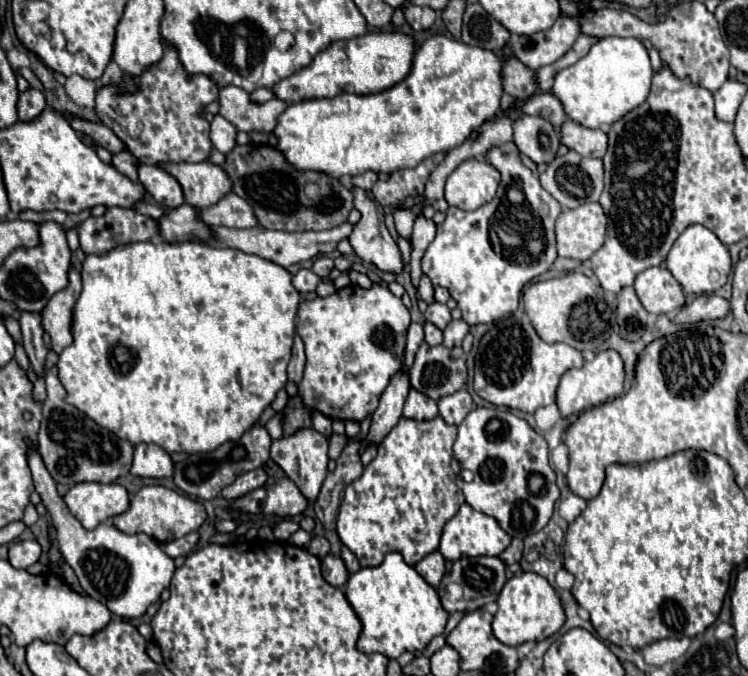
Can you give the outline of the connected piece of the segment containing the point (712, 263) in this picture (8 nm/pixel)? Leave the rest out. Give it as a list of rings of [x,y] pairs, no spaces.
[[[691,225],[679,235],[679,239],[675,241],[673,249],[665,259],[665,265],[671,271],[671,275],[681,283],[685,293],[695,293],[695,295],[715,293],[725,285],[731,273],[731,257],[727,245],[723,245],[717,239],[717,235],[703,225]]]

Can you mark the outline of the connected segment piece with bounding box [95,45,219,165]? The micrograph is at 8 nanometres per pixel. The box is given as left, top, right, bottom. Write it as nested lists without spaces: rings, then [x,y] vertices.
[[[167,47],[161,63],[149,67],[145,75],[135,77],[139,85],[137,93],[119,93],[115,85],[101,87],[97,91],[97,115],[137,157],[139,163],[157,165],[161,161],[171,163],[199,163],[207,161],[211,153],[209,121],[201,117],[207,103],[217,101],[219,87],[205,75],[189,75],[179,59],[175,47]]]

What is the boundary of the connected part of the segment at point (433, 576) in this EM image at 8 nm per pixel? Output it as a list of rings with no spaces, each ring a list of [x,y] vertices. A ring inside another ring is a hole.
[[[439,551],[427,555],[425,559],[421,559],[417,565],[415,565],[415,571],[431,585],[431,587],[439,587],[441,583],[441,577],[445,573],[445,559]]]

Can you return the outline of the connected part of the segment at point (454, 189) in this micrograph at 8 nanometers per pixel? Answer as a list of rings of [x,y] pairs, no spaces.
[[[463,161],[445,183],[445,201],[451,207],[473,211],[495,197],[501,175],[487,161]]]

